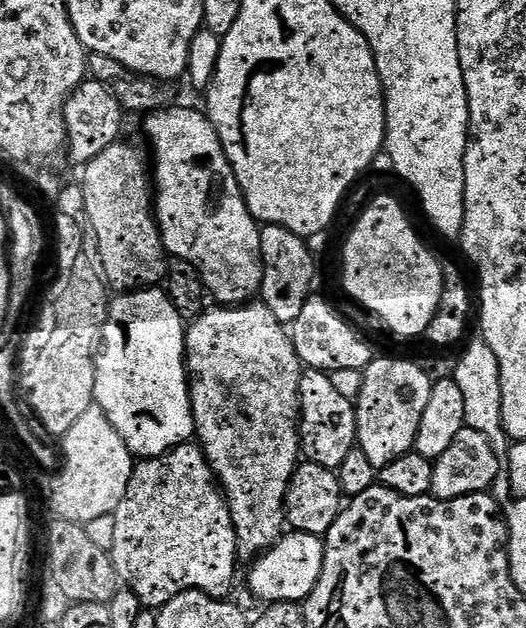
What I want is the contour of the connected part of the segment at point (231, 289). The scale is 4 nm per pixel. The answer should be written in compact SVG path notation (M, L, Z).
M172 105L153 111L142 120L143 131L151 142L153 156L153 206L163 234L163 248L168 256L189 261L199 270L210 298L219 305L246 305L263 289L260 224L247 208L243 190L239 188L231 163L227 160L219 134L202 110Z

